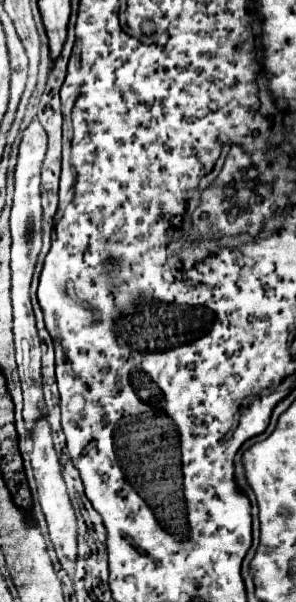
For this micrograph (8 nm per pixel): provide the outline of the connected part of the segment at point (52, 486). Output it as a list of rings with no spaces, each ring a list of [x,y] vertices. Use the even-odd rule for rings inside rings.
[[[41,416],[41,420],[37,420],[37,428],[33,428],[33,432],[29,436],[31,436],[31,442],[33,442],[31,466],[33,466],[33,474],[35,474],[35,480],[37,480],[39,504],[43,508],[45,518],[47,518],[49,536],[51,536],[51,542],[55,546],[55,552],[57,552],[57,558],[59,558],[61,566],[67,570],[69,576],[73,576],[73,564],[75,564],[75,558],[77,558],[77,526],[75,526],[73,506],[71,506],[69,494],[65,490],[65,482],[61,478],[59,460],[57,460],[57,454],[53,450],[51,428],[49,428],[49,422],[47,422],[47,416]]]

